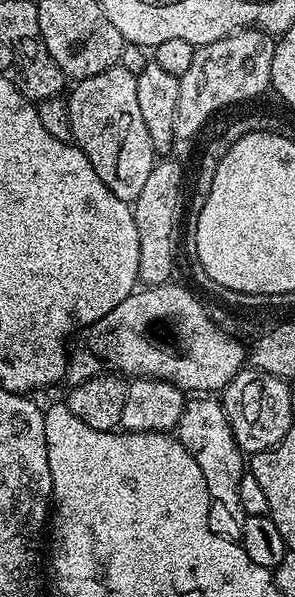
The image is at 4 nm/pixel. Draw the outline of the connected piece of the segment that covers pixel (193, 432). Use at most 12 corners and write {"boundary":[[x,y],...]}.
{"boundary":[[191,398],[177,438],[207,493],[238,517],[245,456],[222,403]]}

